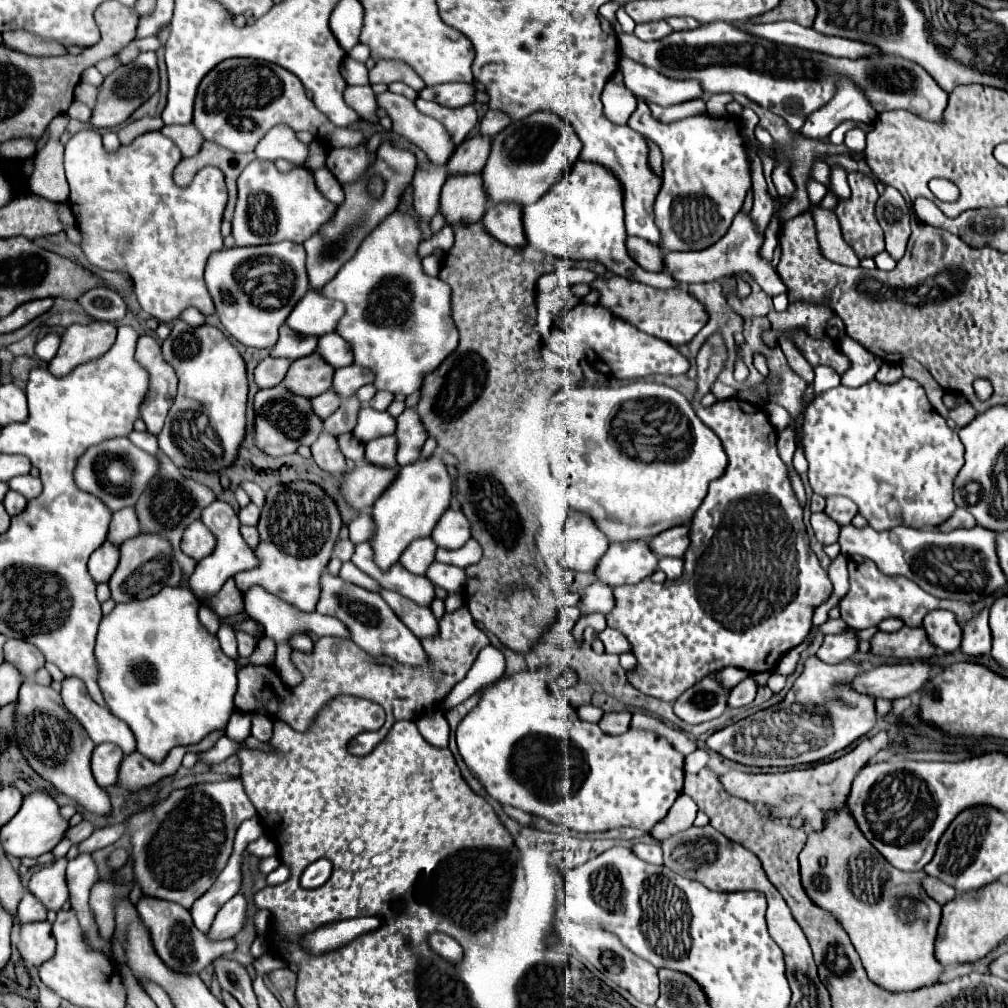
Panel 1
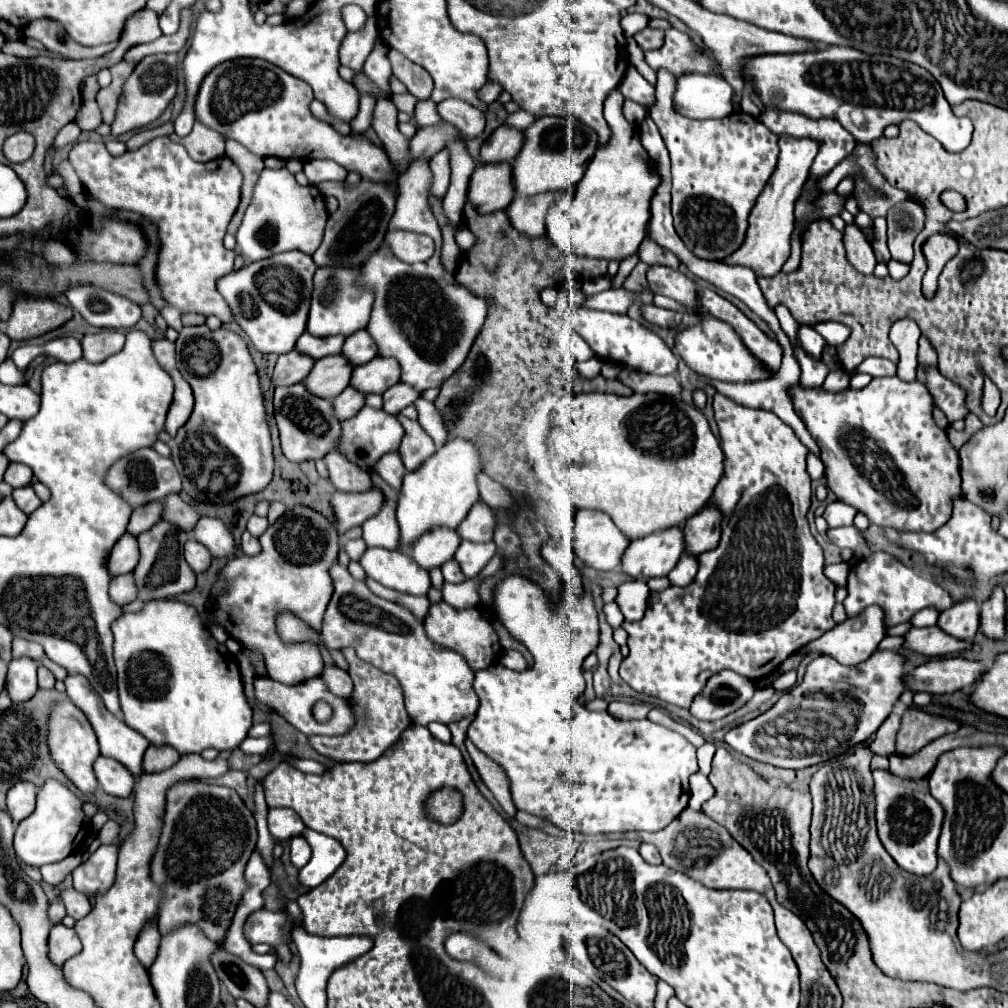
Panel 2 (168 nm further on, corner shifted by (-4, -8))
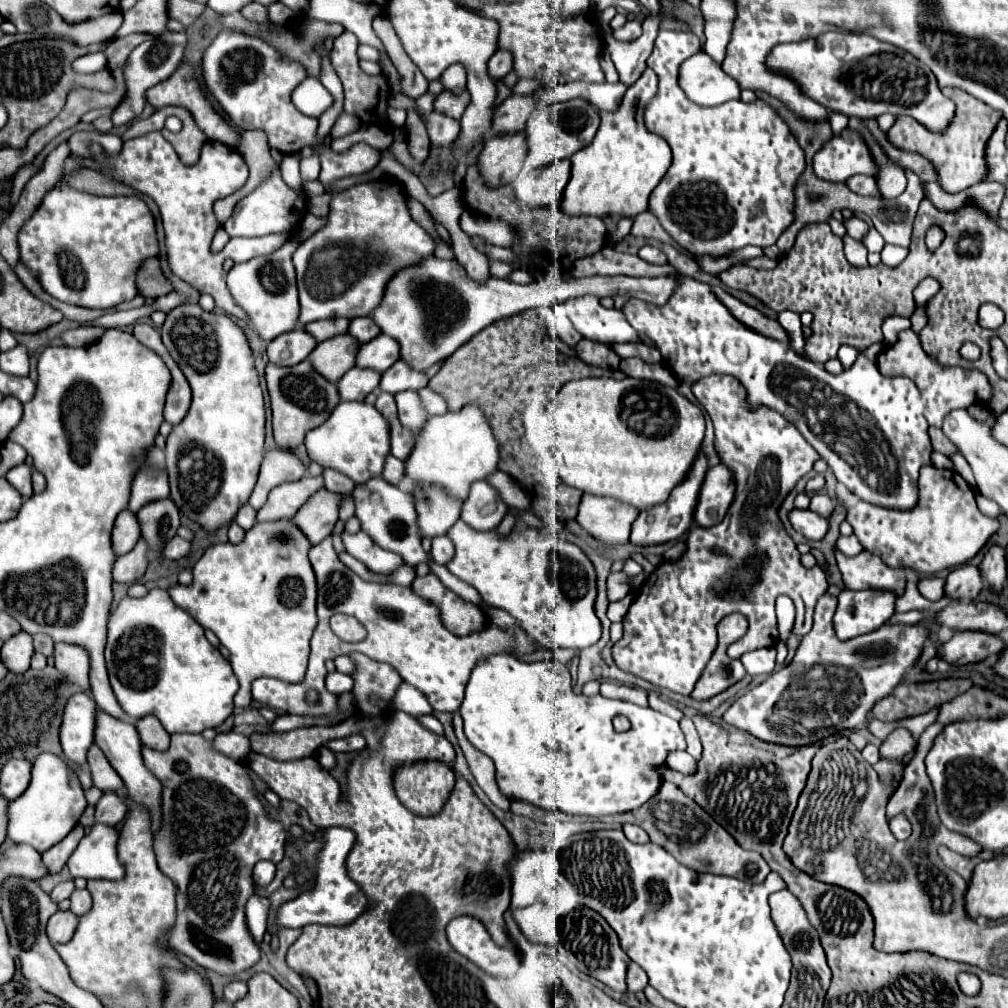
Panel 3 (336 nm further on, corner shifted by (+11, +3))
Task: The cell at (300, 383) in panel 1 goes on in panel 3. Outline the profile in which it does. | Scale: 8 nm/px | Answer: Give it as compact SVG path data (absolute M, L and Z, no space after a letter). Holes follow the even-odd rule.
M339 334L325 342L319 342L319 346L309 354L309 362L327 380L337 382L343 378L347 370L355 366L355 356L359 346L361 344L353 336Z

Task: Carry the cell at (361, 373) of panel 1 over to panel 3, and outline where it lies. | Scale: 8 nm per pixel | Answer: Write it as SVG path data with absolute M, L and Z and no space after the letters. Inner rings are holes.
M379 334L371 342L363 344L357 354L359 368L373 368L379 372L385 372L397 360L399 360L399 342L385 334Z

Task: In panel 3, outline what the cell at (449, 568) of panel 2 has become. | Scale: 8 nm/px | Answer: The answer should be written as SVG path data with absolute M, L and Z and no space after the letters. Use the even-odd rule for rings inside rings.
M439 536L439 538L433 538L431 554L439 564L447 564L455 554L455 546L447 536Z

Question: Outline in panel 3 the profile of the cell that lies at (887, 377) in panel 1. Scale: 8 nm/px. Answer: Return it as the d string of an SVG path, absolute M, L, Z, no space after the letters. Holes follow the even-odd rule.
M889 316L883 324L883 336L885 336L885 346L891 342L897 342L898 334L911 327L909 318L903 316Z

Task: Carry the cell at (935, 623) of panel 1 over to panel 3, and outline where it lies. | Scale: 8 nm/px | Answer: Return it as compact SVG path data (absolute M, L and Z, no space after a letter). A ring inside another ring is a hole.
M959 566L955 570L949 572L947 576L947 586L945 586L945 594L961 600L961 598L977 598L979 592L983 590L983 578L977 566Z

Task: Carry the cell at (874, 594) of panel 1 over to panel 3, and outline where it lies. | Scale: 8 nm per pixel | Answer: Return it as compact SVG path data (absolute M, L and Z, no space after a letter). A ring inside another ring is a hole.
M835 548L835 560L841 570L845 588L891 590L897 592L897 596L901 596L905 590L905 582L907 582L905 572L889 568L885 562L881 562L881 558L869 554L867 550L863 550L857 556L845 556Z

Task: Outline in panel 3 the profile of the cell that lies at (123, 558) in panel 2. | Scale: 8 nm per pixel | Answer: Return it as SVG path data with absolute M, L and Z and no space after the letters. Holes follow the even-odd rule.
M123 510L117 520L115 520L115 528L113 528L113 550L115 554L127 554L133 550L133 546L137 544L141 536L141 528L137 522L137 516L131 510Z

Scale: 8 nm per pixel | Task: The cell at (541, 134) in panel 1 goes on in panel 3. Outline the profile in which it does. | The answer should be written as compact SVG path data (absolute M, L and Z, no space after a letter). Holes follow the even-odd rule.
M581 98L537 108L525 126L525 136L527 136L527 146L529 146L525 170L541 168L541 166L547 166L561 158L571 158L577 150L585 148L593 140L599 124L601 124L599 110L593 104L589 104L587 100L583 102Z

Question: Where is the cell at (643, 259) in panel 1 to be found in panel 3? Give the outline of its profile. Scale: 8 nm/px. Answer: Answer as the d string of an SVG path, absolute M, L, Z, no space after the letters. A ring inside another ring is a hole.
M679 276L679 286L671 300L665 306L647 304L643 300L631 298L621 308L625 320L641 334L645 334L661 352L667 368L683 382L693 384L709 374L731 374L747 391L747 404L751 410L767 406L789 422L797 426L803 438L819 452L819 456L835 472L835 478L845 484L861 500L885 506L907 510L917 502L917 478L919 470L925 464L931 464L931 440L927 436L927 420L923 416L923 406L917 386L909 378L885 378L879 374L877 366L859 356L855 364L843 374L829 374L821 364L811 362L805 356L797 356L787 342L777 342L763 334L757 334L743 322L739 322L727 308L717 300L711 286L697 282L689 276Z

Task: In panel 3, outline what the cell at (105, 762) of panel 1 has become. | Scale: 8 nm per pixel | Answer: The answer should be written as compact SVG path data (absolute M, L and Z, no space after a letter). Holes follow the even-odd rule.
M91 746L89 754L89 768L91 768L91 776L93 776L93 784L97 788L101 788L103 792L119 792L123 790L123 780L119 778L119 774L111 768L111 764L107 762L105 754L101 752L99 746Z

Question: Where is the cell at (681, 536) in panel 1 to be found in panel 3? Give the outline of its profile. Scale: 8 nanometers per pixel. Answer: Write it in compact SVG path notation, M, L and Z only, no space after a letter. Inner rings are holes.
M725 464L709 468L699 494L695 524L697 526L719 524L735 498L735 488L737 486L733 482L733 474Z

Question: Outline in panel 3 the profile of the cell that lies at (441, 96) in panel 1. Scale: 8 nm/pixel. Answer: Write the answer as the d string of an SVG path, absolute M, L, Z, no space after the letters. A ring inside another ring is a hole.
M497 50L493 54L493 58L489 60L489 74L497 80L501 80L503 76L507 76L513 70L513 56L509 54L509 50Z

